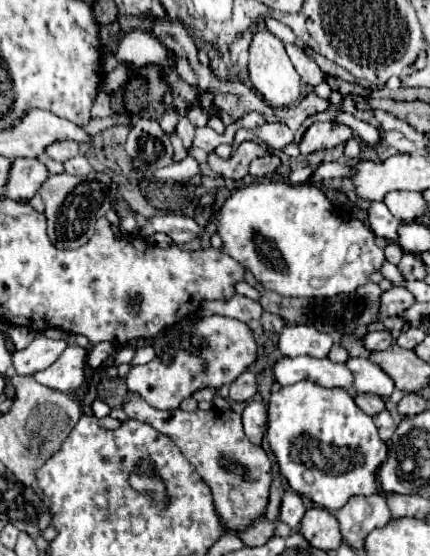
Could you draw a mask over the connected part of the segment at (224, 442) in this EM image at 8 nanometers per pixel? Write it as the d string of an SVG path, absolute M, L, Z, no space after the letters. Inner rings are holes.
M134 393L128 395L124 413L130 419L148 423L158 433L170 437L178 445L182 455L196 467L198 475L210 487L218 519L226 531L242 533L258 517L264 515L272 483L272 463L262 447L256 447L246 439L238 413L220 413L216 409L200 409L194 413L186 413L182 409L160 411L150 407L146 401L142 401L142 397Z

